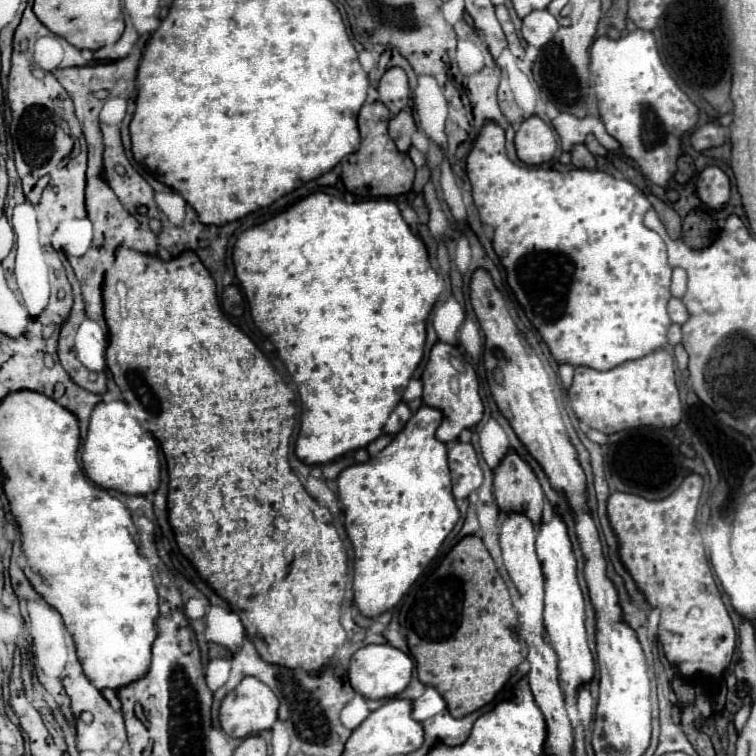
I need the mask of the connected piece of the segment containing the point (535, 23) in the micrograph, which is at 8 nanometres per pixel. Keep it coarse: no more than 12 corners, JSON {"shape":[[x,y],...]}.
{"shape":[[548,10],[522,20],[522,36],[534,48],[566,30]]}

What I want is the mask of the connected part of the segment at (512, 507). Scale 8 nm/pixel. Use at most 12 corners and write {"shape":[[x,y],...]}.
{"shape":[[510,452],[494,470],[502,512],[542,520],[544,492],[532,468]]}

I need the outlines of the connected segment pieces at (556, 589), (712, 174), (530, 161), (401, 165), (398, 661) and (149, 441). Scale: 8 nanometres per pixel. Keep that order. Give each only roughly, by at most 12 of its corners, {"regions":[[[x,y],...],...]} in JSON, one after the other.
{"regions":[[[560,516],[536,528],[544,626],[566,698],[596,672]],[[718,166],[698,176],[698,198],[712,210],[730,200],[730,180]],[[540,116],[522,122],[514,138],[528,166],[550,162],[558,142]],[[382,102],[358,112],[362,144],[342,160],[346,190],[394,198],[412,190],[414,164],[388,136]],[[390,644],[350,658],[354,692],[394,698],[410,682],[412,660]],[[100,402],[82,450],[106,490],[150,494],[158,442],[122,402]]]}

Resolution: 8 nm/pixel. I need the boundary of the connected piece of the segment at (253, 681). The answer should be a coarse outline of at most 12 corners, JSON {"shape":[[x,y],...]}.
{"shape":[[246,676],[222,700],[230,738],[272,728],[276,694]]}

